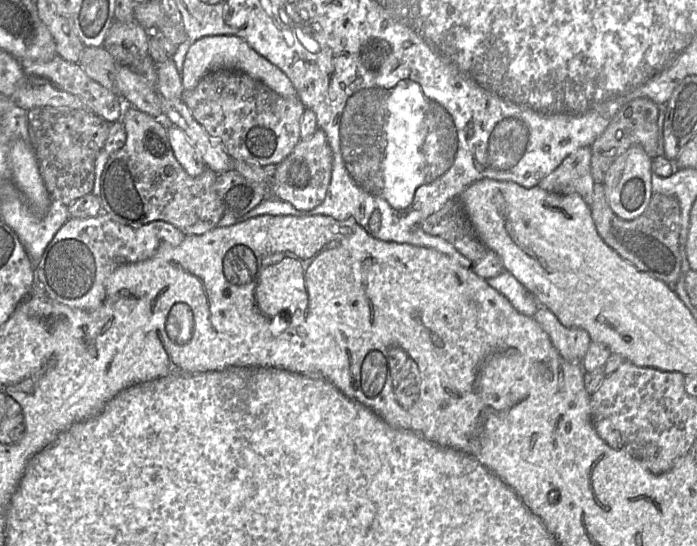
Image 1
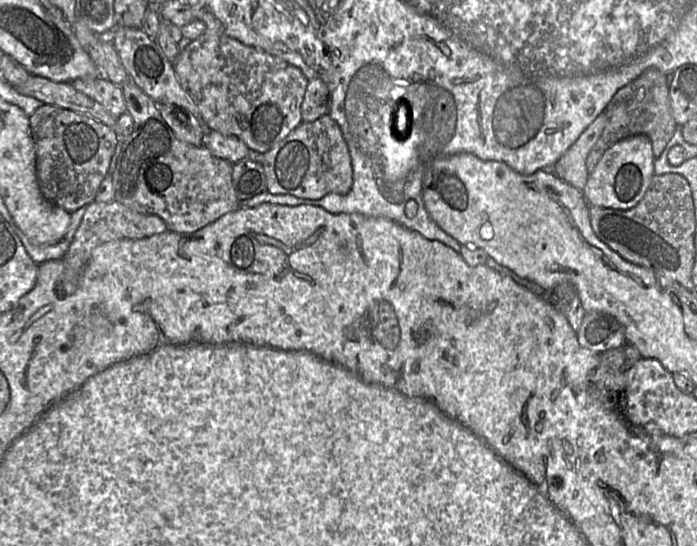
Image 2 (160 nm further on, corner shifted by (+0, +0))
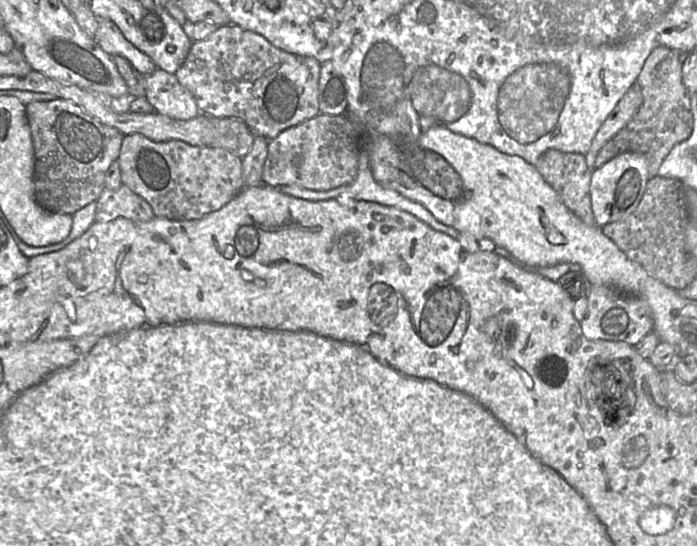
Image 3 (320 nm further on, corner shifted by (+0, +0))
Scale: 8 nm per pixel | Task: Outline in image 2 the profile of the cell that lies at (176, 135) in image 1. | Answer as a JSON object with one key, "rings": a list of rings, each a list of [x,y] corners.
{"rings":[[[157,104],[161,116],[172,129],[175,136],[196,147],[203,146],[202,138],[207,131],[207,125],[188,115],[188,113],[171,104]]]}

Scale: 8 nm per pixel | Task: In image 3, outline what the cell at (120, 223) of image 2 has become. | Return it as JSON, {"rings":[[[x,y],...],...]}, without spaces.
{"rings":[[[124,185],[116,190],[104,188],[97,200],[96,222],[106,223],[118,218],[147,222],[154,217],[149,203]]]}

